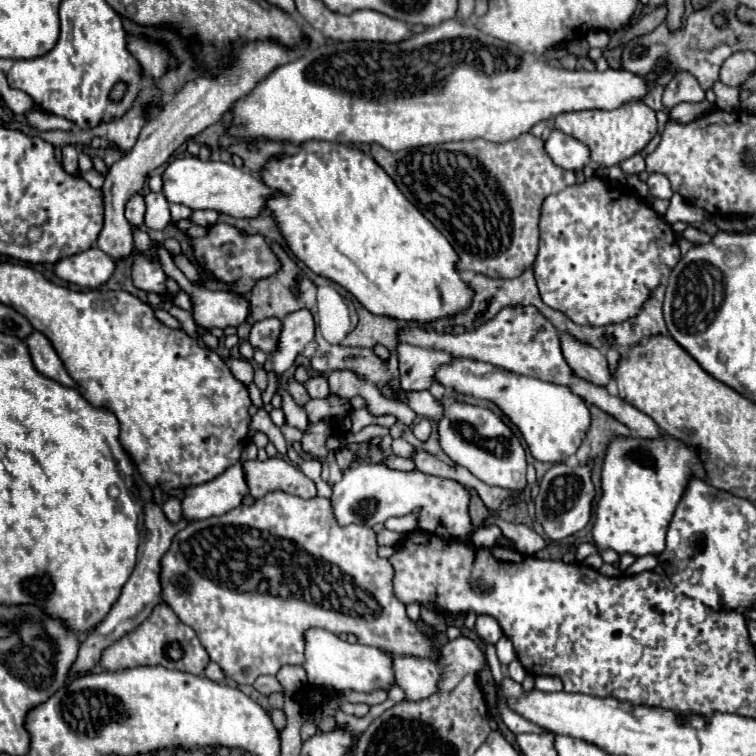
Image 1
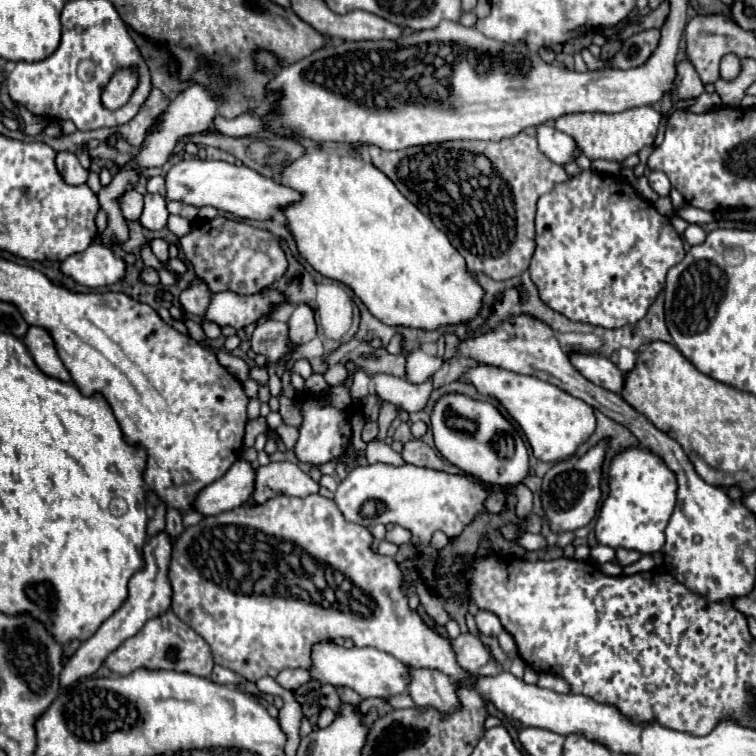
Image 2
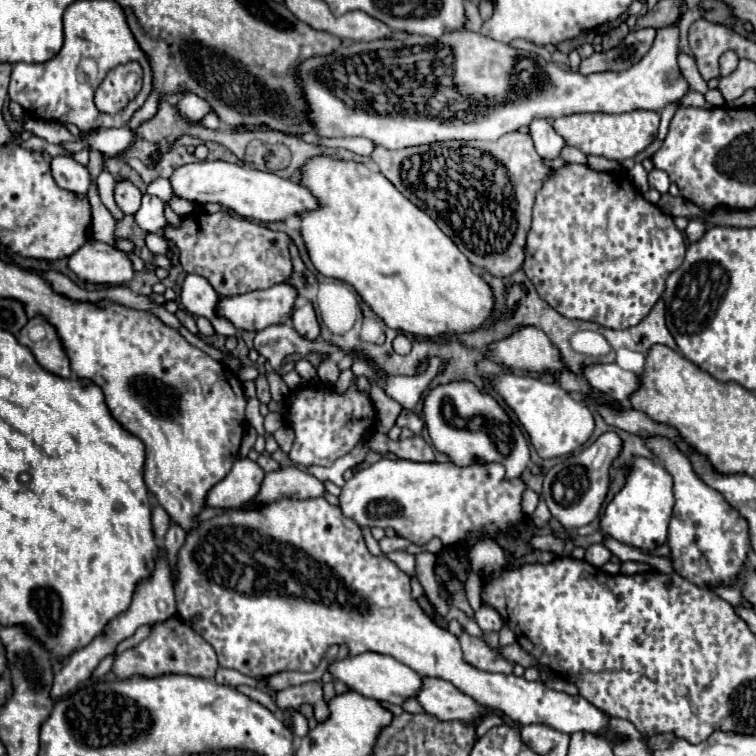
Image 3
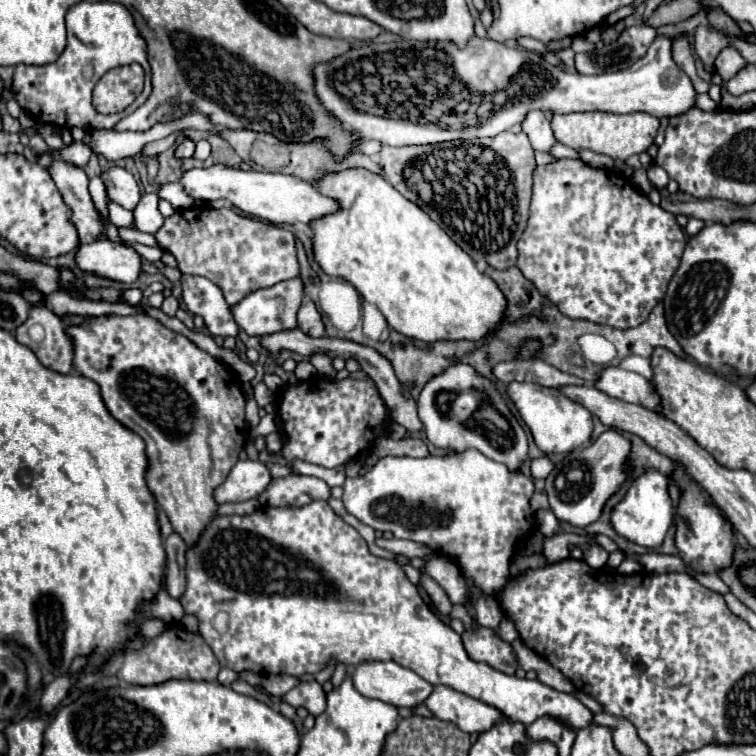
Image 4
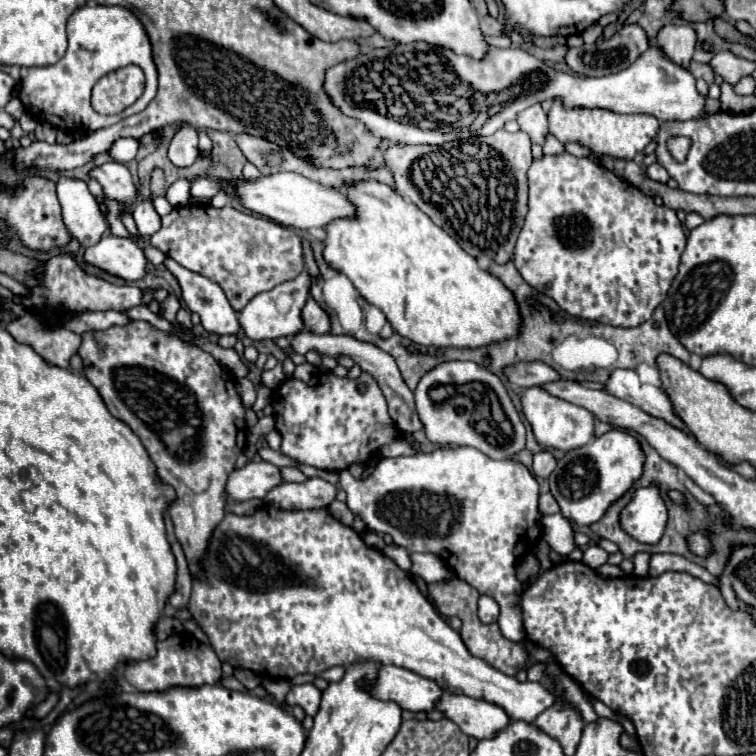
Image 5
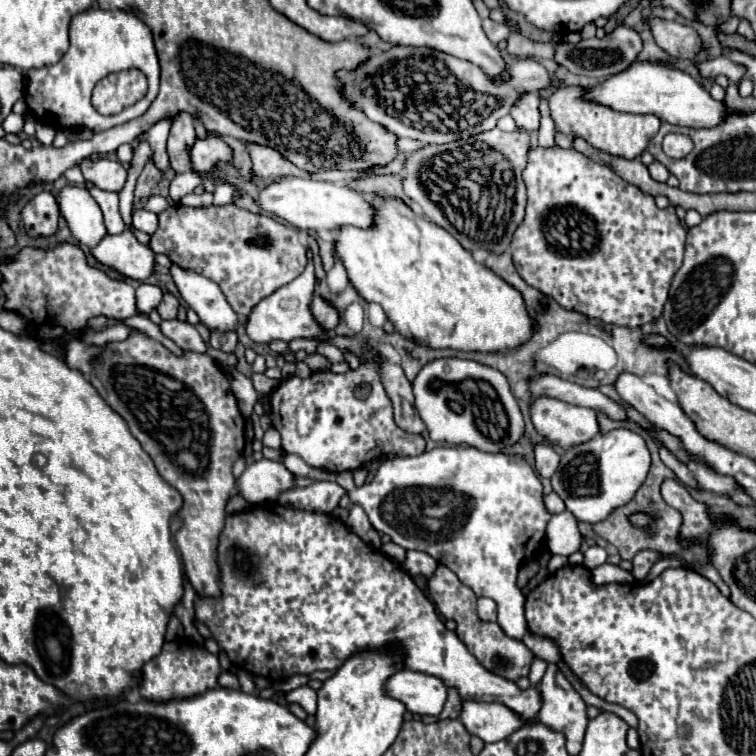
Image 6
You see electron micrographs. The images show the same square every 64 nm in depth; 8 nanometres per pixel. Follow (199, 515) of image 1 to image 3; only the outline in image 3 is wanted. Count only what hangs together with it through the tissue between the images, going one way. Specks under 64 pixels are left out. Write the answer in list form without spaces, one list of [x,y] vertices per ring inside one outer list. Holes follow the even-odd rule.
[[[240,458],[228,476],[208,492],[206,504],[212,508],[240,508],[258,494],[262,478],[264,470],[256,462]]]

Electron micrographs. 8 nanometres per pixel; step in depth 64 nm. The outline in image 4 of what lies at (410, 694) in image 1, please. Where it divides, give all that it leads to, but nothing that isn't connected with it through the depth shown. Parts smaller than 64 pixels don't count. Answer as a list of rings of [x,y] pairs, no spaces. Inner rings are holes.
[[[444,684],[434,686],[432,694],[428,696],[428,700],[424,700],[424,704],[436,718],[452,722],[468,734],[486,732],[502,720],[502,714],[494,706],[456,692],[454,688],[448,688]]]

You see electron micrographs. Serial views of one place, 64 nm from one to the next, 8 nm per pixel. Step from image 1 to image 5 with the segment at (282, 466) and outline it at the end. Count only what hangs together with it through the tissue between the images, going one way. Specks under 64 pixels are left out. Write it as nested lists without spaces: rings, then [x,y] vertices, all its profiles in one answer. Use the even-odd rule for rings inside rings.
[[[308,478],[306,482],[282,482],[262,500],[282,510],[308,510],[329,507],[336,498],[336,486],[322,478]]]

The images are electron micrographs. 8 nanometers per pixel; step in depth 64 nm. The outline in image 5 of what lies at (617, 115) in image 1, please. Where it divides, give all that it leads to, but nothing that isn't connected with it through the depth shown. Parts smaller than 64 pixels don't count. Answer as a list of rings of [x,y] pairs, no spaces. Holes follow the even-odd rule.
[[[554,102],[552,110],[548,114],[550,122],[550,132],[562,142],[578,142],[582,146],[592,148],[596,154],[602,156],[612,156],[612,158],[622,158],[622,160],[632,160],[636,154],[640,154],[654,138],[660,128],[660,122],[654,116],[620,116],[616,112],[608,110],[588,110],[588,108],[578,108],[570,110],[564,108],[562,102]]]

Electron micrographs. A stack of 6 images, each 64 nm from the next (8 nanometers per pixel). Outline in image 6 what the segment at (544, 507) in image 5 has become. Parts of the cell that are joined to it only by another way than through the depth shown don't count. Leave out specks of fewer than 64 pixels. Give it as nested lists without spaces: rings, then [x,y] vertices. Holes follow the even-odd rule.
[[[550,492],[550,494],[544,498],[544,506],[548,508],[548,512],[550,512],[550,514],[558,514],[558,512],[562,512],[562,510],[564,510],[562,500],[560,500],[554,492]]]

